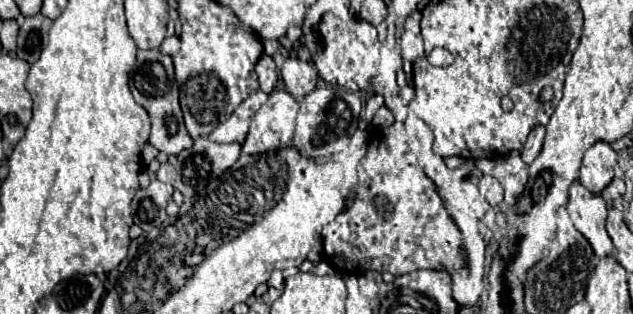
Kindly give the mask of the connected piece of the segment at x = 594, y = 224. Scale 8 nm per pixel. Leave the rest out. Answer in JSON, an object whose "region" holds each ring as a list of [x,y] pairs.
{"region":[[[572,183],[566,213],[572,227],[592,245],[598,257],[612,253],[612,239],[606,233],[608,207],[600,195],[592,195],[582,185]]]}

